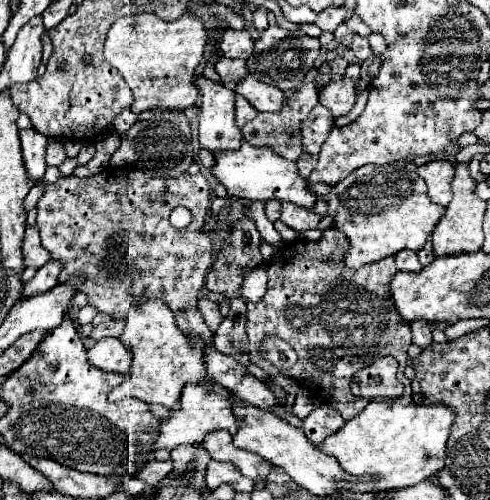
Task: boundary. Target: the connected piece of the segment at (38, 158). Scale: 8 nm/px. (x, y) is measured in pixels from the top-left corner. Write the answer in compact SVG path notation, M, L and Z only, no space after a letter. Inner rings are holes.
M26 129L20 131L20 141L22 141L22 155L24 155L24 167L26 167L26 175L32 181L38 181L44 177L46 171L46 145L48 145L48 137L38 133L36 129Z

